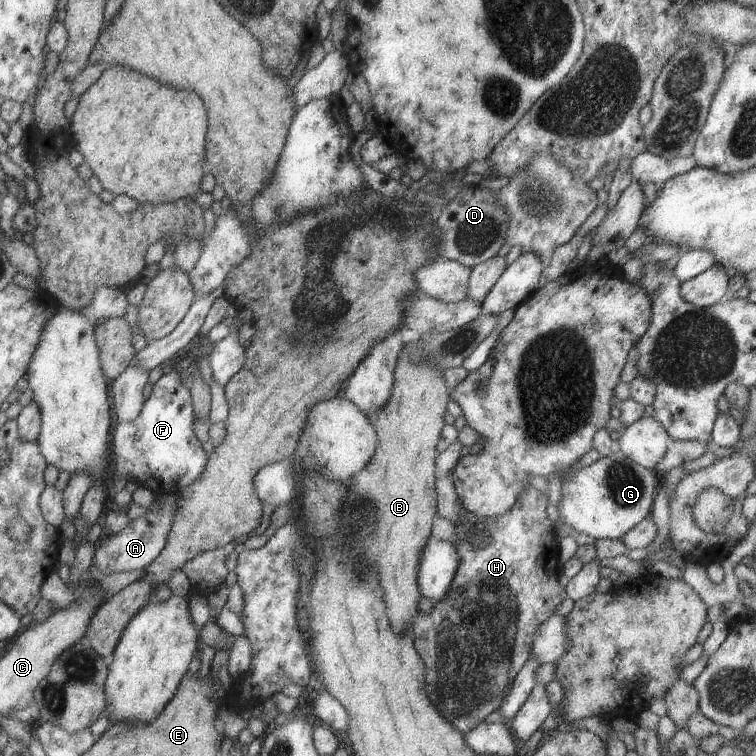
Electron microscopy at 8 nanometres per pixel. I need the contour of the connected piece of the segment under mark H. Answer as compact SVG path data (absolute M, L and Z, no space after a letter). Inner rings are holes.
M530 486L524 493L521 493L517 504L503 516L498 519L484 519L480 524L483 524L483 530L487 537L487 544L482 547L475 547L472 541L469 540L469 532L466 530L460 530L456 525L456 534L460 544L454 543L456 546L461 562L456 572L451 592L438 603L434 602L435 608L430 614L423 613L422 611L415 617L414 624L412 624L412 630L416 634L414 638L414 646L418 650L418 654L422 656L424 660L424 666L426 666L426 690L430 694L430 700L432 704L436 706L436 710L448 720L448 723L456 728L460 735L464 736L468 732L472 731L476 726L479 726L486 717L499 710L504 703L504 698L511 692L512 678L510 678L510 672L514 668L524 667L524 664L531 658L531 649L533 641L538 631L538 628L548 618L557 615L557 609L567 600L565 589L562 588L559 582L559 578L562 576L562 566L559 563L559 540L554 534L554 528L552 522L554 517L552 516L552 508L546 495L537 492L534 487Z

